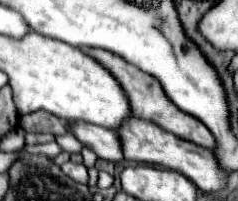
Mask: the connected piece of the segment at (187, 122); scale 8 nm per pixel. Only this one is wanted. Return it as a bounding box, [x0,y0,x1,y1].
[83,49,217,149]

